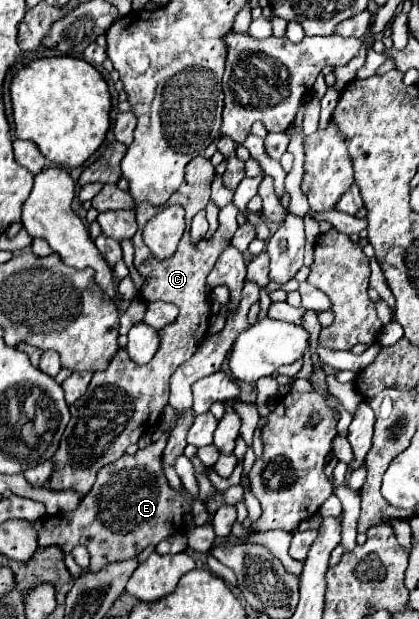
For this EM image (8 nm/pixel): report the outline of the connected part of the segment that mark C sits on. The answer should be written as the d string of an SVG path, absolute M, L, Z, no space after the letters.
M201 155L191 159L191 163L185 167L185 179L183 179L181 187L169 197L169 201L163 206L181 205L185 209L185 221L187 221L185 235L181 237L181 243L179 243L181 247L169 259L157 259L141 239L145 225L157 215L161 208L154 207L147 201L143 201L136 208L138 229L133 237L135 267L143 277L147 277L147 285L143 287L141 297L145 301L173 303L181 309L181 313L175 323L171 323L159 331L161 345L149 365L133 363L127 357L127 351L121 349L117 353L117 357L113 359L113 363L109 363L107 371L95 373L89 383L87 393L71 405L71 421L63 433L59 449L51 457L53 473L49 477L49 487L53 491L75 489L81 495L87 495L95 483L97 471L101 467L117 461L131 443L137 443L139 437L151 429L151 425L157 421L157 415L163 413L163 409L169 401L167 399L169 377L175 373L175 369L181 363L185 363L197 351L197 347L205 339L207 329L209 329L209 317L211 317L209 301L205 297L205 279L213 269L215 259L227 247L229 239L239 227L235 221L239 209L233 203L229 203L227 207L223 207L219 211L219 225L213 237L210 240L204 239L197 245L191 245L191 239L189 239L191 219L195 213L205 209L210 201L213 171L215 171L215 167L211 165L209 159L205 159Z

